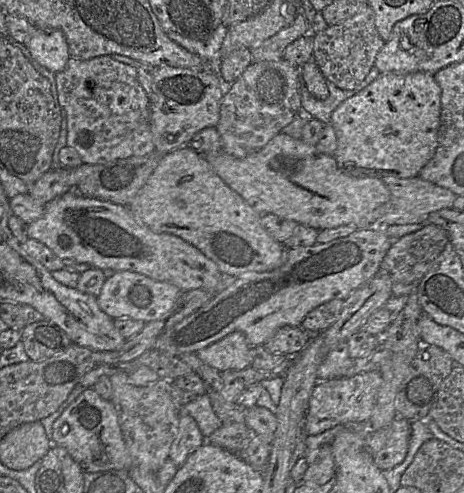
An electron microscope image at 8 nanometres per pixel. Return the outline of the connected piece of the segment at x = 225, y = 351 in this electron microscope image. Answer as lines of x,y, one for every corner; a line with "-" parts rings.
239,331
232,332
213,344
196,352
198,358
208,366
219,370
242,370
251,367
252,346

